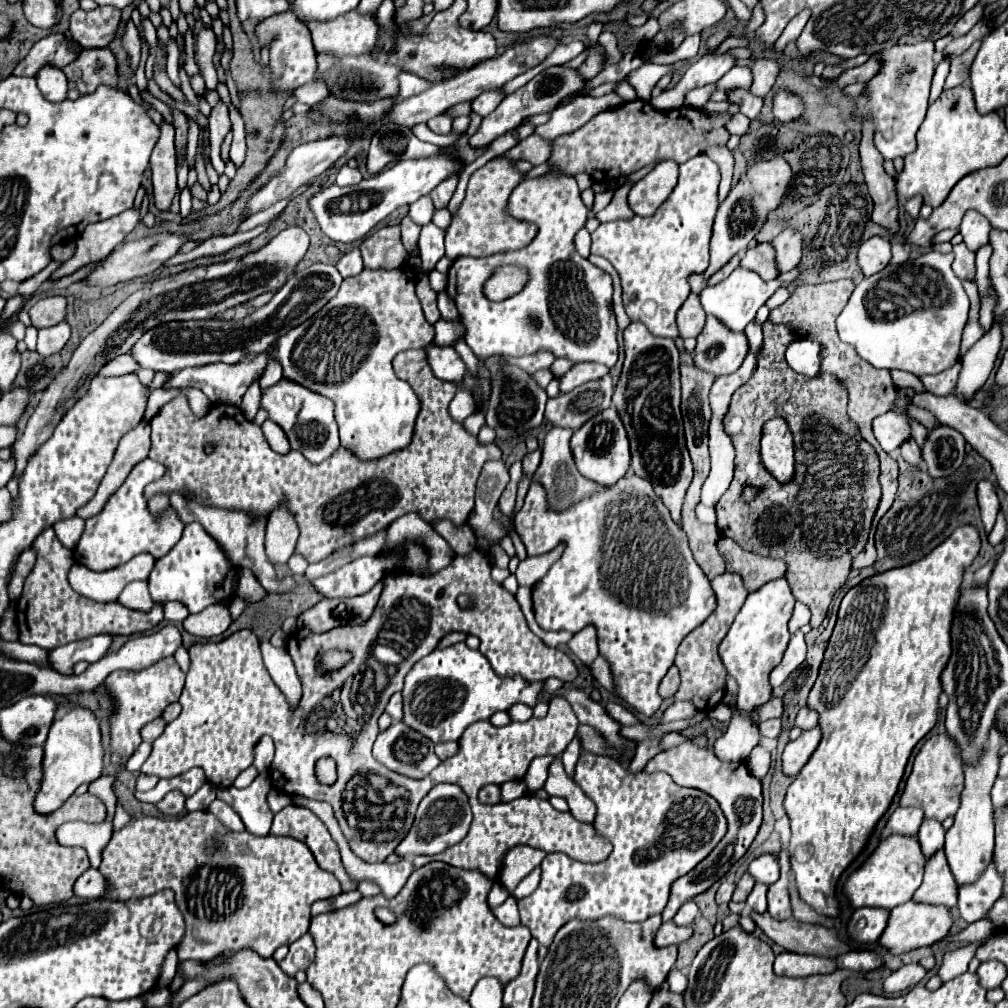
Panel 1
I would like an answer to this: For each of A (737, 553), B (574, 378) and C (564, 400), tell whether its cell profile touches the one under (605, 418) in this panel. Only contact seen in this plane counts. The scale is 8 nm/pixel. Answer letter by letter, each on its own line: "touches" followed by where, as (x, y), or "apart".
A: apart
B: apart
C: touches (591, 418)

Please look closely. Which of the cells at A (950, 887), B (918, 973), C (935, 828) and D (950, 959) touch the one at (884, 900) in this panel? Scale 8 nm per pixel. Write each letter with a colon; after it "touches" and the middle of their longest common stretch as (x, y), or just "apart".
A: touches (921, 880)
B: apart
C: touches (920, 847)
D: apart

